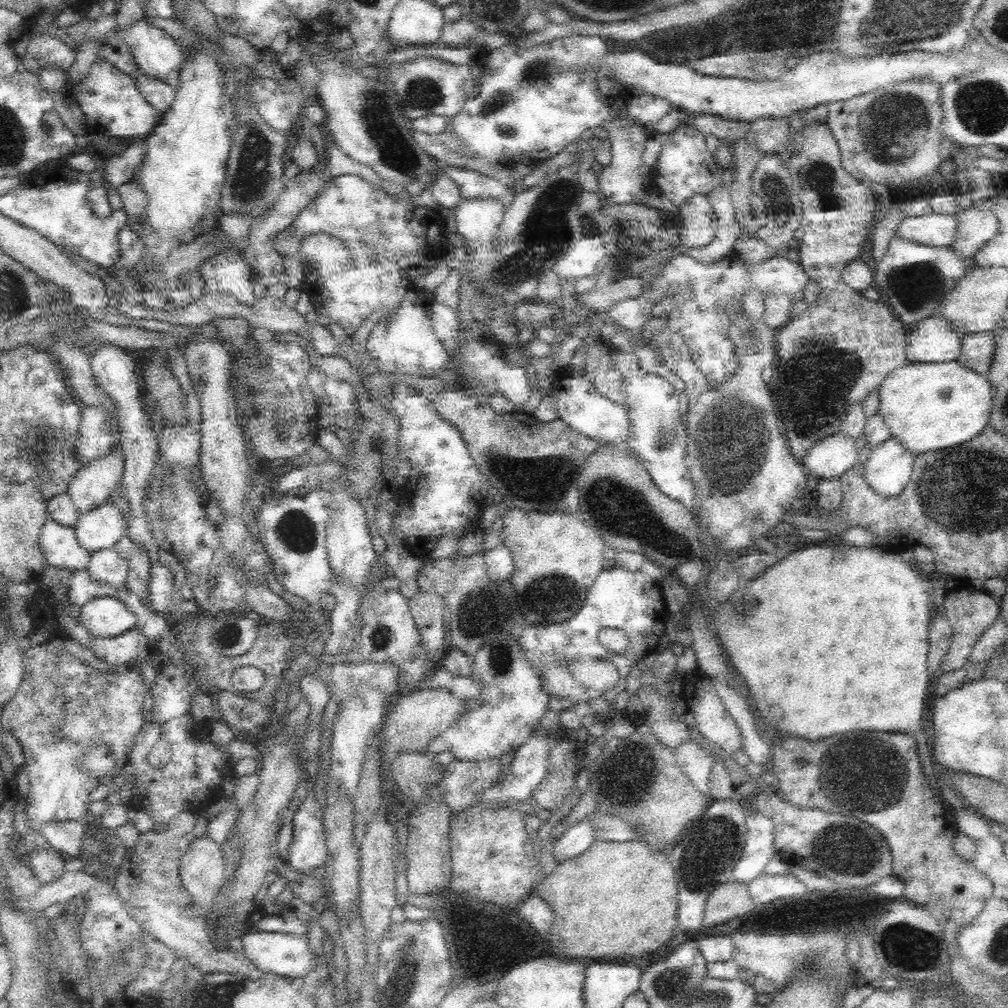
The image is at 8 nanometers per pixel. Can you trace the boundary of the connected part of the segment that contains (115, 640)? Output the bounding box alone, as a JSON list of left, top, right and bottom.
[88,628,142,664]

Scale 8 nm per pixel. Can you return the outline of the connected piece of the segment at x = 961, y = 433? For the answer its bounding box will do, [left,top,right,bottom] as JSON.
[876,362,992,454]

